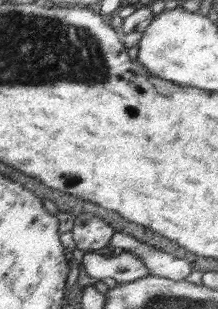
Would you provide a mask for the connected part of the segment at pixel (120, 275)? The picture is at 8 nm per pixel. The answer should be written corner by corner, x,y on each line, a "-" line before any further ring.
127,250
111,256
85,253
81,266
90,277
114,278
118,283
133,282
150,275
145,261

